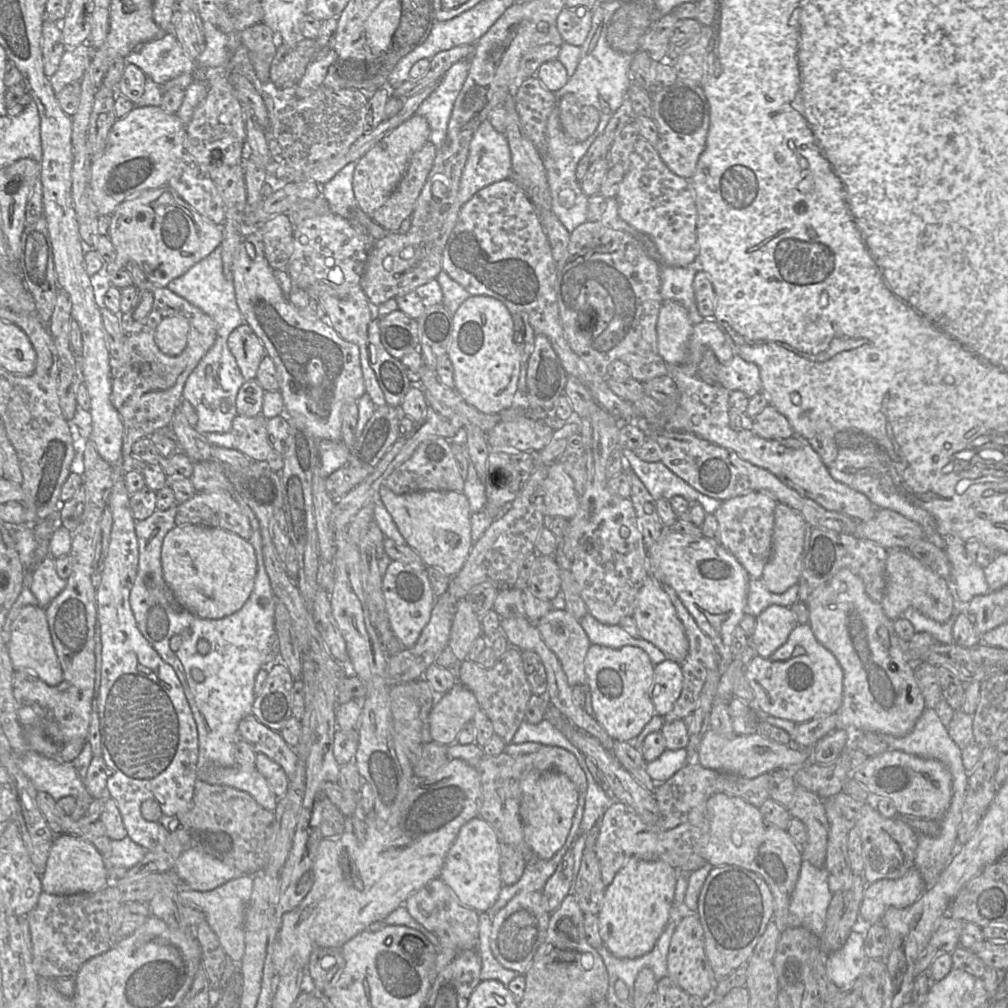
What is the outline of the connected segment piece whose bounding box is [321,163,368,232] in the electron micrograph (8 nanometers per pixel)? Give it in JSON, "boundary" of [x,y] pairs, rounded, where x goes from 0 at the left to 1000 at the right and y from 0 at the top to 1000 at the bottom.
{"boundary":[[[346,162],[338,168],[330,178],[318,184],[319,193],[324,197],[328,210],[344,217],[355,230],[365,229],[360,225],[354,217],[354,208],[359,208],[352,196],[350,190],[350,175],[353,167],[353,162]]]}

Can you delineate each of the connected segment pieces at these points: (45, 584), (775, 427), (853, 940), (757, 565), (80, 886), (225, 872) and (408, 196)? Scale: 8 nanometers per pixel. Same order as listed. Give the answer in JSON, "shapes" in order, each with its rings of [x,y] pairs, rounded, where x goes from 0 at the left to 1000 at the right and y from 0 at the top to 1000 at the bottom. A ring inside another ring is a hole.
{"shapes":[[[[49,551],[31,568],[30,586],[37,594],[38,601],[45,603],[64,583],[65,576],[56,567],[55,555]]],[[[764,401],[746,416],[745,422],[747,429],[758,436],[780,436],[789,431],[782,416]]],[[[846,923],[832,942],[818,947],[820,967],[833,983],[843,982],[854,969],[861,951],[856,927]]],[[[748,487],[716,497],[708,508],[712,518],[712,537],[729,552],[742,570],[748,573],[755,573],[765,553],[771,499],[766,492]]],[[[60,827],[55,830],[45,864],[41,868],[41,877],[45,885],[54,888],[94,886],[104,881],[108,875],[108,863],[93,838],[70,827]]],[[[193,842],[185,843],[180,847],[174,856],[174,863],[182,875],[181,877],[199,885],[212,883],[230,872],[245,869],[215,851]]],[[[425,139],[408,157],[404,170],[382,202],[369,214],[386,230],[402,231],[414,197],[424,180],[433,155],[433,146]]]]}

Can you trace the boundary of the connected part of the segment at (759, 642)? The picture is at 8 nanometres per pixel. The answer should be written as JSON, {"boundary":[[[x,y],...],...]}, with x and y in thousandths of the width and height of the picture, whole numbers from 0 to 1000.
{"boundary":[[[767,599],[750,611],[749,625],[743,640],[756,652],[765,651],[794,619],[783,602]]]}

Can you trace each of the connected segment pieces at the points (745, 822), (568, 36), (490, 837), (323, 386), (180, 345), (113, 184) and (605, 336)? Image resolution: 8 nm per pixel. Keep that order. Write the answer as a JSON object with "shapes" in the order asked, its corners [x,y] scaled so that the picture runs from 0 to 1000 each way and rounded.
{"shapes":[[[[708,788],[702,793],[704,832],[700,852],[706,859],[729,858],[751,866],[763,879],[768,892],[768,913],[773,924],[786,920],[781,914],[784,889],[791,876],[795,855],[794,840],[780,823],[763,818],[753,803],[736,792]]],[[[561,7],[553,17],[553,29],[558,40],[576,47],[586,29],[587,12],[580,7],[564,9]]],[[[476,810],[457,820],[443,846],[437,871],[458,898],[474,906],[483,905],[494,893],[499,879],[495,833],[488,819]]],[[[259,231],[240,235],[231,255],[231,281],[235,303],[243,319],[250,325],[271,357],[281,395],[283,412],[289,423],[303,425],[315,437],[337,438],[338,407],[343,398],[355,397],[363,390],[357,360],[357,346],[341,337],[324,317],[301,313],[281,291],[263,255]]],[[[182,313],[163,315],[154,327],[154,338],[165,352],[176,353],[186,342],[188,320]]],[[[158,105],[133,107],[112,123],[104,147],[90,163],[91,198],[98,213],[110,214],[121,200],[145,188],[167,184],[183,148],[184,125],[176,113],[167,113]]],[[[581,219],[574,223],[565,231],[561,257],[559,257],[559,260],[553,262],[551,290],[555,314],[563,341],[590,372],[602,376],[603,363],[610,357],[621,360],[625,365],[626,373],[637,380],[664,370],[665,363],[655,353],[652,344],[652,318],[656,302],[659,298],[656,294],[656,263],[655,260],[652,260],[642,252],[638,244],[627,233],[616,228],[601,225],[595,220]]]]}

